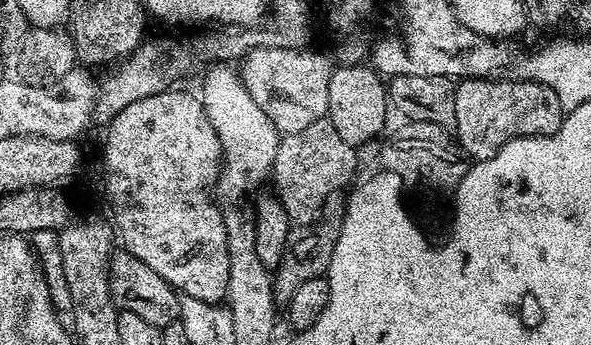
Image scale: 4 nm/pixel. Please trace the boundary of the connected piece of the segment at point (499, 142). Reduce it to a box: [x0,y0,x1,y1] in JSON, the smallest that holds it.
[454,76,565,160]

